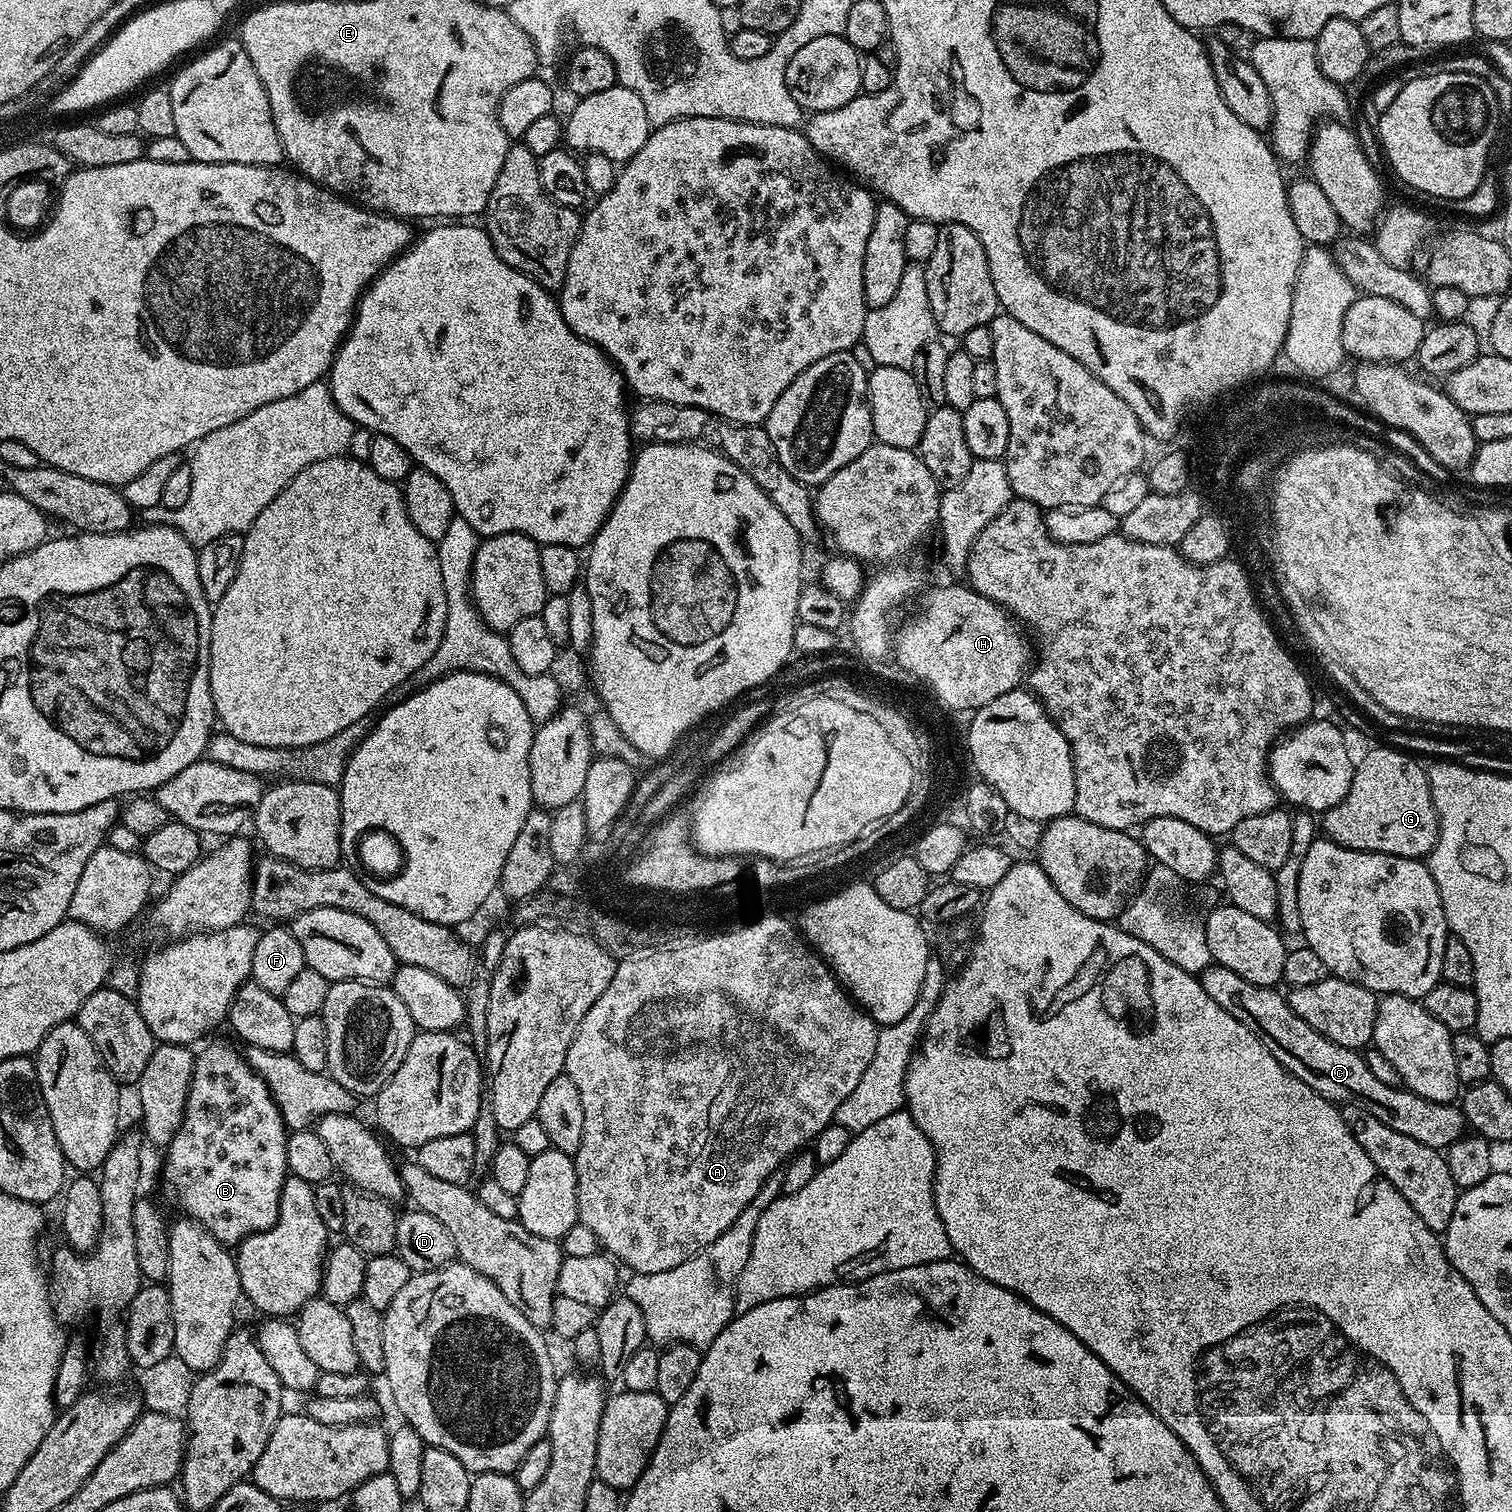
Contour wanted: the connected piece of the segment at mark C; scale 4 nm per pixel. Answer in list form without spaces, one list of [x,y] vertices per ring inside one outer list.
[[[1213,963],[1198,976],[1202,990],[1230,1014],[1230,1018],[1238,1018],[1274,1058],[1294,1078],[1306,1082],[1310,1090],[1317,1092],[1322,1098],[1332,1101],[1337,1106],[1355,1106],[1365,1108],[1378,1122],[1386,1122],[1390,1130],[1398,1130],[1398,1134],[1406,1134],[1406,1138],[1414,1138],[1414,1142],[1422,1142],[1422,1146],[1430,1146],[1437,1150],[1447,1150],[1454,1142],[1465,1135],[1464,1115],[1455,1103],[1439,1104],[1430,1102],[1418,1094],[1409,1092],[1401,1086],[1386,1086],[1386,1082],[1378,1082],[1374,1074],[1370,1074],[1370,1066],[1366,1066],[1363,1055],[1355,1048],[1338,1046],[1330,1042],[1318,1030],[1306,1026],[1294,1010],[1290,1010],[1285,993],[1275,987],[1254,986],[1254,982],[1246,982],[1246,978],[1238,978],[1234,970],[1226,970],[1226,966]]]

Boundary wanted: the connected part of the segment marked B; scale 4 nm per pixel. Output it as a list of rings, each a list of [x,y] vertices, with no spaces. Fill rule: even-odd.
[[[205,1043],[201,1052],[197,1051],[194,1056],[194,1070],[192,1071],[192,1082],[190,1084],[190,1094],[186,1102],[186,1110],[182,1118],[182,1126],[178,1134],[168,1145],[164,1160],[164,1180],[168,1183],[168,1192],[176,1199],[176,1204],[181,1208],[183,1215],[190,1220],[197,1220],[203,1228],[213,1236],[219,1244],[225,1246],[239,1246],[248,1236],[253,1236],[256,1232],[266,1230],[274,1226],[278,1218],[278,1206],[282,1198],[282,1186],[288,1179],[290,1173],[286,1164],[286,1142],[290,1129],[284,1124],[282,1114],[270,1094],[263,1078],[256,1073],[248,1064],[247,1055],[243,1051],[231,1048],[228,1044],[208,1044]]]

